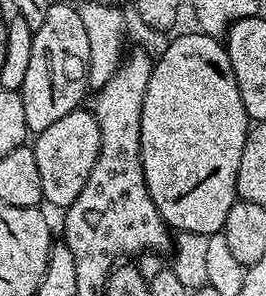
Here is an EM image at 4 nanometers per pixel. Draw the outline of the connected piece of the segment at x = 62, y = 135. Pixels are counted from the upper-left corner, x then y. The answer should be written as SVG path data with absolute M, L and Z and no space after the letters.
M81 107L70 111L70 115L62 115L58 123L46 127L46 131L35 134L34 159L38 159L38 171L42 178L42 195L47 204L57 205L60 211L67 209L82 187L86 187L86 179L90 179L90 171L94 171L94 161L98 159L100 132L94 115L87 108Z

